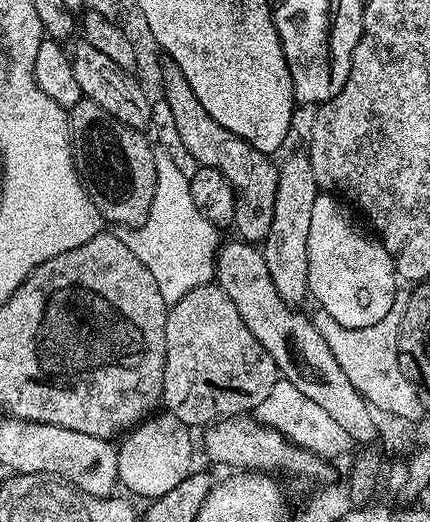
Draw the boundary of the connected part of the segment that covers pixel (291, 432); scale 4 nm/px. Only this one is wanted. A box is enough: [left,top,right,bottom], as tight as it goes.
[256,380,352,460]

